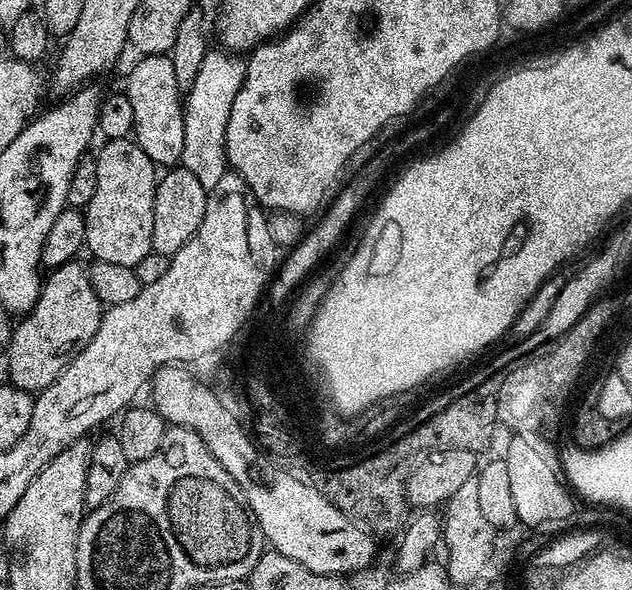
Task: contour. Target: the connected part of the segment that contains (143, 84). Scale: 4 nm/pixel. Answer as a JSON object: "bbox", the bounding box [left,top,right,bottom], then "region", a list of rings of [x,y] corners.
{"bbox":[123,54,184,169],"region":[[[168,54],[143,55],[129,71],[123,94],[129,98],[135,112],[132,138],[151,157],[158,168],[169,169],[180,164],[183,153],[184,113],[183,92],[175,81],[175,69]]]}

